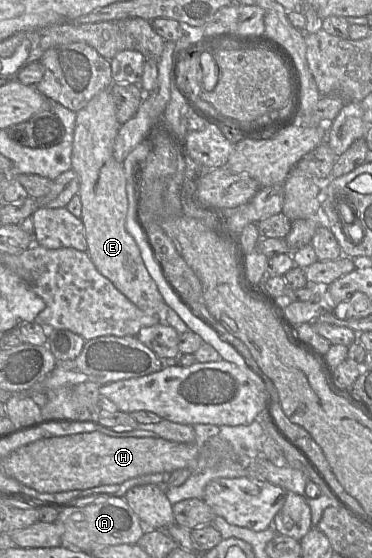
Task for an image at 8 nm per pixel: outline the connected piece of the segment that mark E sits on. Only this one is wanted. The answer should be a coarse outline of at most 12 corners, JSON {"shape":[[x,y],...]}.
{"shape":[[111,86],[76,112],[88,255],[139,309],[167,305],[126,229]]}

